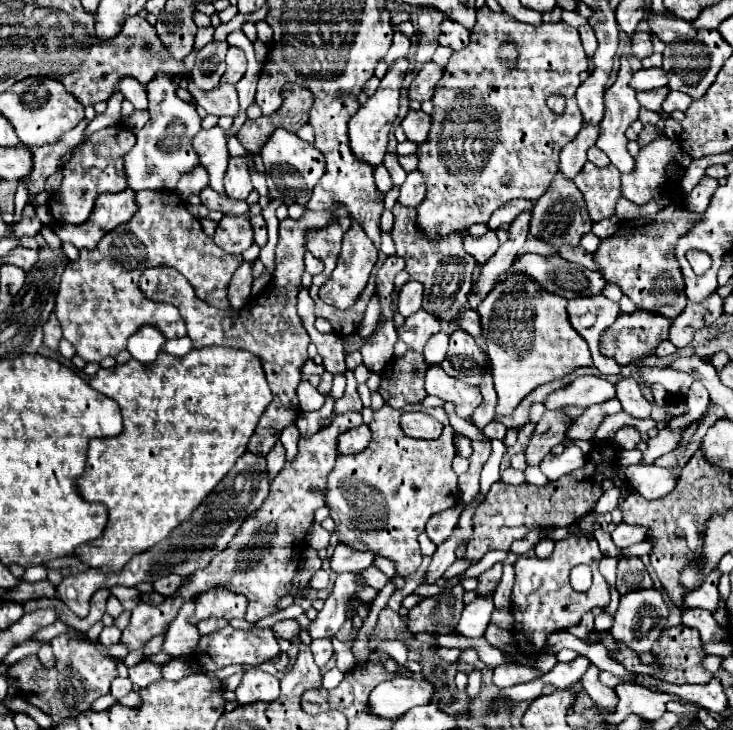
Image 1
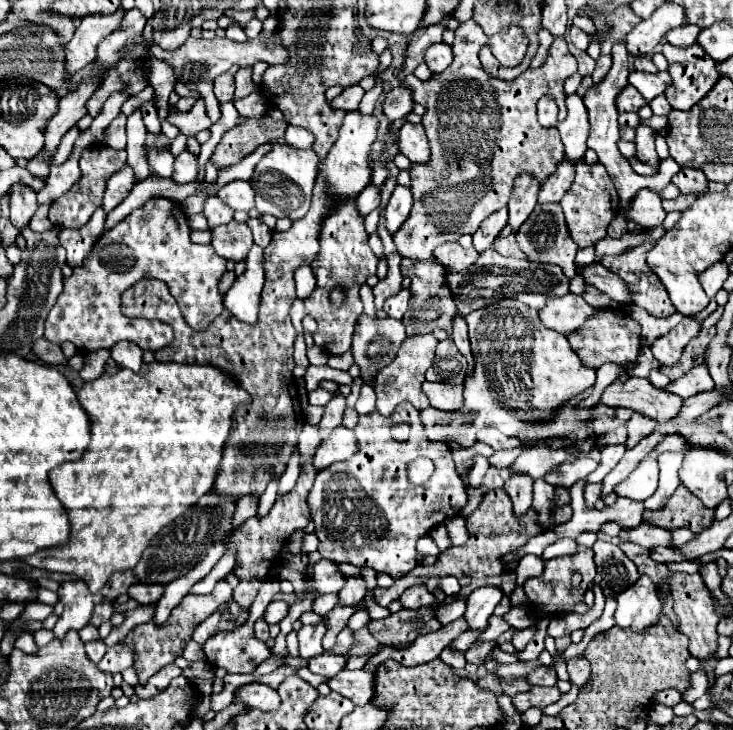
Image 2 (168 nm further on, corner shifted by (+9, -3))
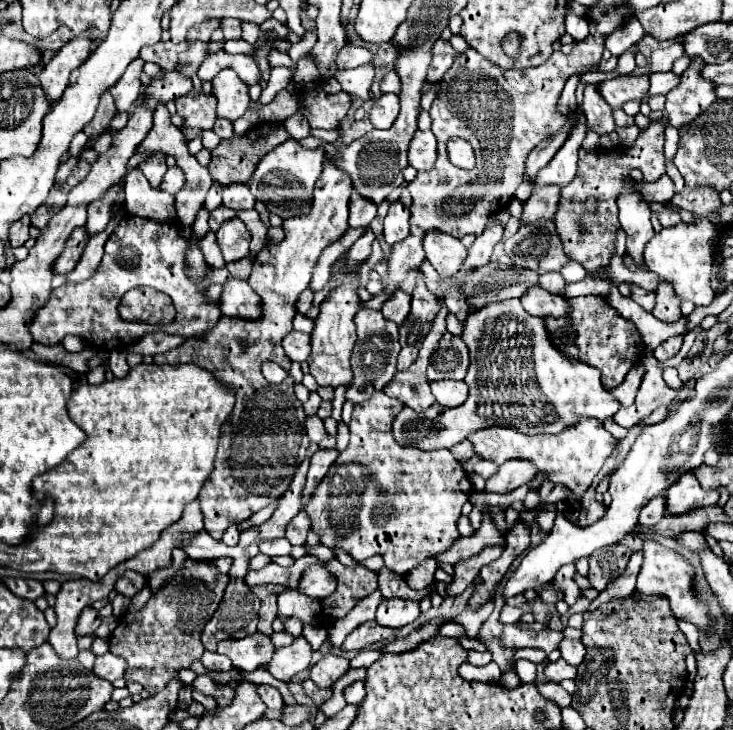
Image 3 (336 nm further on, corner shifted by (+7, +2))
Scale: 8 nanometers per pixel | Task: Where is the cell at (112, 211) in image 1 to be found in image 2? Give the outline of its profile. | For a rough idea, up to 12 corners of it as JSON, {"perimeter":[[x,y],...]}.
{"perimeter":[[103,207],[83,229],[63,229],[59,243],[67,265],[83,263],[101,237],[107,213]]}

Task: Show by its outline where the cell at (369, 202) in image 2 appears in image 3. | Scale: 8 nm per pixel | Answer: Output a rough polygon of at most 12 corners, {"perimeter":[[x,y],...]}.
{"perimeter":[[357,192],[349,198],[349,226],[369,226],[377,206]]}

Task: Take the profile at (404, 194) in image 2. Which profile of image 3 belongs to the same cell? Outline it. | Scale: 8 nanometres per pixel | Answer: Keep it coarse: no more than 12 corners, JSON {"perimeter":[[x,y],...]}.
{"perimeter":[[393,202],[383,240],[393,246],[409,236],[409,210]]}

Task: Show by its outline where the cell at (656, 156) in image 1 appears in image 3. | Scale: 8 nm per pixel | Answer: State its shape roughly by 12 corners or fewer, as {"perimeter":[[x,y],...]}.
{"perimeter":[[653,204],[663,228],[677,226],[679,214],[669,212],[663,204]]}

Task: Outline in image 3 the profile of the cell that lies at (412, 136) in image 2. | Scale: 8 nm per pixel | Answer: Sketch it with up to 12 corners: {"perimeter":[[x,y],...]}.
{"perimeter":[[417,130],[409,164],[425,172],[437,158],[433,132]]}

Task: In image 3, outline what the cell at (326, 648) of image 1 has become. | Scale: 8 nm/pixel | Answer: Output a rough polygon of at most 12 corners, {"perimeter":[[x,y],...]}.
{"perimeter":[[335,654],[323,656],[311,668],[319,688],[331,688],[349,662]]}

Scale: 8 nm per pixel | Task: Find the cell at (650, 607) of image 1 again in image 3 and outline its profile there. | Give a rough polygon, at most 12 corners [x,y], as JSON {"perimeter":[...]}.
{"perimeter":[[655,540],[643,542],[639,596],[664,594],[676,618],[713,626],[697,598],[693,564]]}

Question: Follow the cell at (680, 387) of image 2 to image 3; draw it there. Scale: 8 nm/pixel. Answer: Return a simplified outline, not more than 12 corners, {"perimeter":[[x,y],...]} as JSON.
{"perimeter":[[645,356],[647,374],[635,402],[613,420],[623,428],[643,422],[655,408],[669,406],[679,390],[665,384],[657,358]]}

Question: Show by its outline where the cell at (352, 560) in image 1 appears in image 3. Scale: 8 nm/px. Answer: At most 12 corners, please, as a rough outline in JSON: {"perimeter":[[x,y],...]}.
{"perimeter":[[311,566],[299,578],[297,590],[323,598],[337,588],[321,566]]}

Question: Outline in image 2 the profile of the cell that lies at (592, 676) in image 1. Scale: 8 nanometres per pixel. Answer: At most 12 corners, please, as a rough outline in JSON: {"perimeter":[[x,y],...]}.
{"perimeter":[[575,657],[567,663],[569,679],[577,687],[589,685],[589,661]]}

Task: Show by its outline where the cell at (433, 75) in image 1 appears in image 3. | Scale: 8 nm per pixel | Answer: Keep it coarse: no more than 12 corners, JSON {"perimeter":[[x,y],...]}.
{"perimeter":[[397,94],[375,100],[369,120],[387,130],[399,112]]}

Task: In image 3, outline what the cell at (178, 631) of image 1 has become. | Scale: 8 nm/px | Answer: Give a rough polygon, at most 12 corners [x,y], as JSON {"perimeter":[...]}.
{"perimeter":[[205,652],[201,662],[209,672],[227,672],[231,660],[217,652]]}

